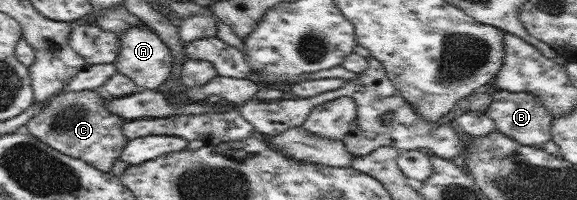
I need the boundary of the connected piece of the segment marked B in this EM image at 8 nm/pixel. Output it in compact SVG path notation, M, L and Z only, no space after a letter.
M499 90L493 93L492 101L485 113L495 122L497 130L523 145L543 145L543 143L552 140L553 117L532 93Z

